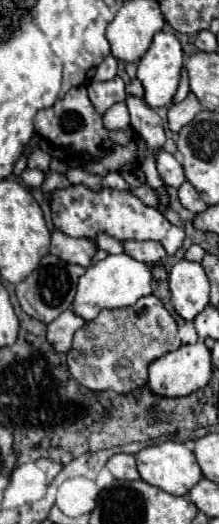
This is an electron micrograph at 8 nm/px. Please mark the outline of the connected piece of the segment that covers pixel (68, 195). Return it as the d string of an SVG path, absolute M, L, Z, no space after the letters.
M71 185L65 189L55 189L49 193L51 197L51 211L53 211L53 225L57 231L77 237L77 239L91 239L97 241L99 233L107 233L119 241L139 239L139 241L161 241L167 255L173 255L183 239L185 233L181 227L171 225L165 215L153 207L147 207L139 197L135 197L131 191L113 191L113 189L99 189L93 191L85 185Z

